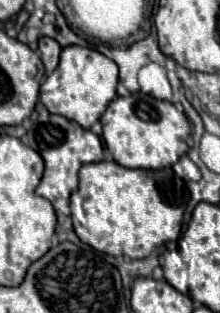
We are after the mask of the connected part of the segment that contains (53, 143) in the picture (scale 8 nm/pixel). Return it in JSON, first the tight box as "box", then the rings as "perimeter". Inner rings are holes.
{"box":[24,115,104,201],"perimeter":[[[50,115],[46,123],[34,125],[34,129],[28,131],[24,141],[44,159],[46,169],[44,169],[44,177],[40,185],[36,187],[36,193],[48,201],[54,201],[58,197],[68,199],[70,193],[78,187],[78,169],[84,163],[102,161],[102,153],[104,153],[104,147],[98,135],[78,127],[78,123],[68,121],[62,115]]]}

